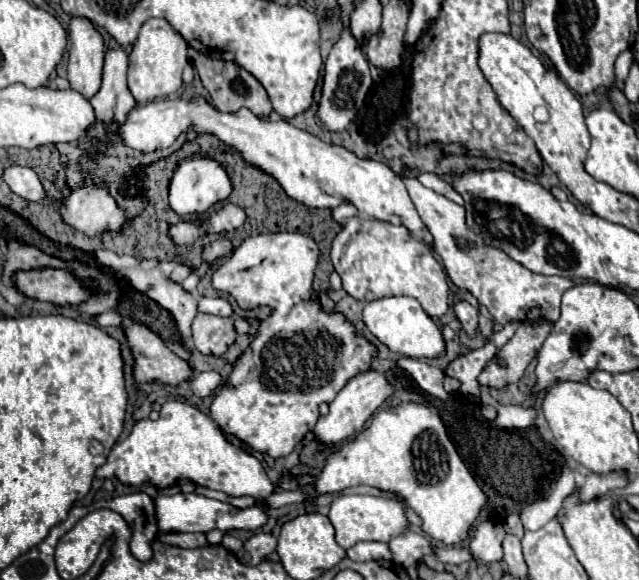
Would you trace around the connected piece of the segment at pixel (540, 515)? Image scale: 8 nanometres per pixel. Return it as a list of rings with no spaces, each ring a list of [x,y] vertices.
[[[564,464],[560,478],[554,482],[554,488],[542,498],[542,502],[532,502],[522,508],[520,518],[522,518],[524,530],[538,530],[546,522],[550,522],[556,516],[562,500],[568,496],[568,492],[574,490],[574,484],[576,484],[574,472],[570,466]]]

